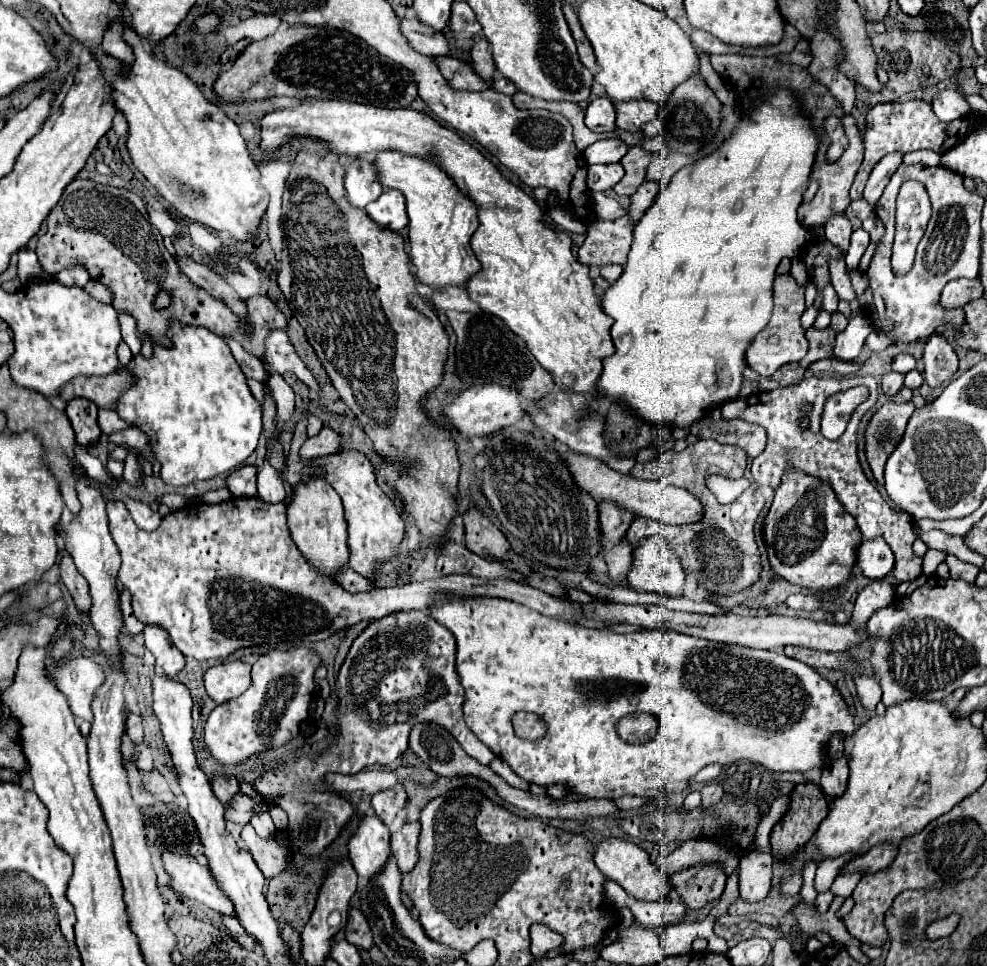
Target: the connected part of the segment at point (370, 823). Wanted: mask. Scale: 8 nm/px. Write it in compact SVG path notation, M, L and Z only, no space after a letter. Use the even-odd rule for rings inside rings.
M365 814L349 838L349 860L357 873L357 891L369 884L369 880L383 868L385 860L391 854L389 848L389 830L387 826L375 816ZM359 882L359 889L358 889Z

